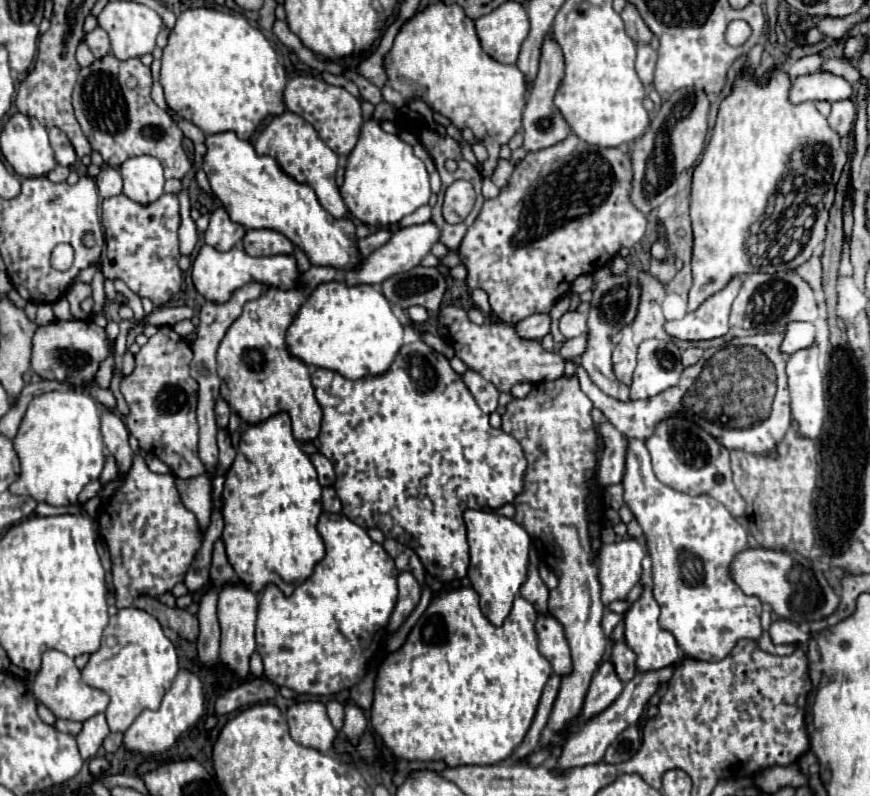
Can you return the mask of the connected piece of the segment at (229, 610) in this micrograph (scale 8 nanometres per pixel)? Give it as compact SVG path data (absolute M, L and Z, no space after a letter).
M228 584L220 590L220 598L218 598L218 620L220 620L220 628L222 628L220 660L238 678L248 676L248 662L250 662L250 656L256 652L256 640L254 640L256 608L258 608L258 598L246 586Z

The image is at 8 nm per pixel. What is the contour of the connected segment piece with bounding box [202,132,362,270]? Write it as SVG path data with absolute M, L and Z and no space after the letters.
M220 132L220 134L206 134L206 154L202 158L202 170L208 176L210 188L214 196L226 206L226 212L230 214L232 222L238 222L240 226L252 230L252 228L268 228L284 234L292 244L302 248L312 264L318 266L334 266L338 270L350 270L356 268L362 258L356 252L356 236L354 236L354 224L350 218L336 220L332 214L328 214L314 190L306 184L296 182L290 178L280 166L276 158L270 156L260 156L254 146L248 140L240 140L234 132Z

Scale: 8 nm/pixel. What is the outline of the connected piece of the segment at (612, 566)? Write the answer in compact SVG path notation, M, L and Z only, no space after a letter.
M624 538L624 540L612 542L612 544L602 544L602 548L598 552L598 570L600 570L598 578L602 584L604 604L610 604L614 600L626 600L628 592L642 578L642 558L644 558L644 548L634 538Z

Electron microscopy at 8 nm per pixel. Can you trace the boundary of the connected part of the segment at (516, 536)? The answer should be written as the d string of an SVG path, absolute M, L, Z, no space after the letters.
M466 510L464 522L468 528L468 544L470 544L470 568L468 568L470 584L480 596L482 614L494 626L502 626L502 622L512 610L514 598L520 594L522 584L528 578L532 540L526 534L526 530L518 526L514 520L498 516L494 512Z

